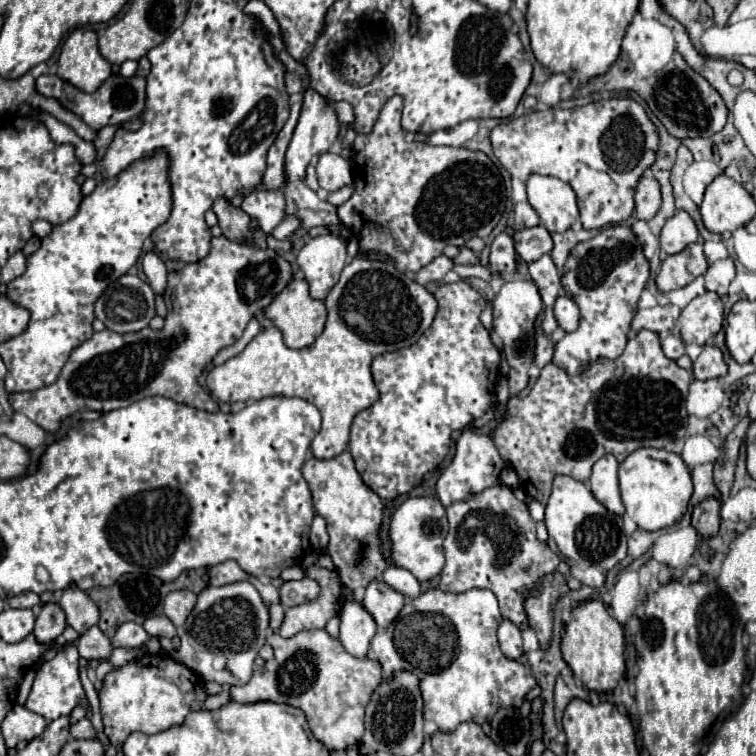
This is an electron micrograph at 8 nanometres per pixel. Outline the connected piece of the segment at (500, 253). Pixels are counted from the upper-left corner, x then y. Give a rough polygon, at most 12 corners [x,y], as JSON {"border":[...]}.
{"border":[[501,232],[491,244],[493,272],[515,272],[513,238]]}

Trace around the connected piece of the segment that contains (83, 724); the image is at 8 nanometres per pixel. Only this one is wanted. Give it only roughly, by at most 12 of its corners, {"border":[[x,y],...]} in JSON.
{"border":[[89,718],[71,726],[73,738],[95,738],[97,732]]}

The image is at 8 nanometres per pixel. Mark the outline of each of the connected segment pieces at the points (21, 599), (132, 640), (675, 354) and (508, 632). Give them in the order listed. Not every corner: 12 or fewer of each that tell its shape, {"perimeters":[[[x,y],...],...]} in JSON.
{"perimeters":[[[33,592],[7,598],[9,608],[31,608],[41,602]],[[125,622],[113,636],[113,646],[135,648],[149,640],[141,624]],[[679,334],[663,336],[661,346],[667,358],[685,354]],[[513,622],[499,624],[499,646],[507,658],[523,654],[521,630]]]}

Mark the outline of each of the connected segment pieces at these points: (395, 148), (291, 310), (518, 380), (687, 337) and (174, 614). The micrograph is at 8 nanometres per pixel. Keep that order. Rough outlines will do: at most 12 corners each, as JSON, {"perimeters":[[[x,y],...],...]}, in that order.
{"perimeters":[[[401,96],[351,150],[339,220],[415,274],[487,238],[507,194],[483,152],[417,144]],[[293,278],[265,316],[289,348],[305,348],[323,332],[327,308]],[[533,280],[505,282],[493,300],[495,334],[519,394],[533,364],[543,308]],[[715,292],[691,300],[679,316],[685,342],[705,346],[723,326]],[[175,590],[165,598],[165,616],[185,624],[197,602],[191,590]]]}

